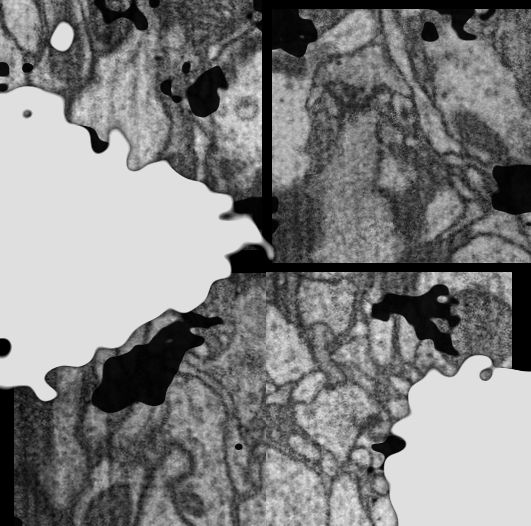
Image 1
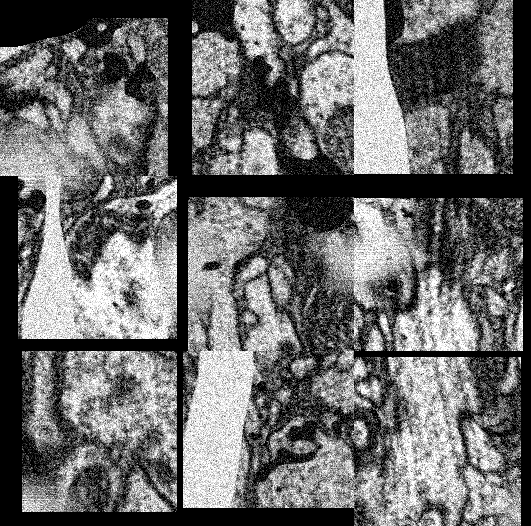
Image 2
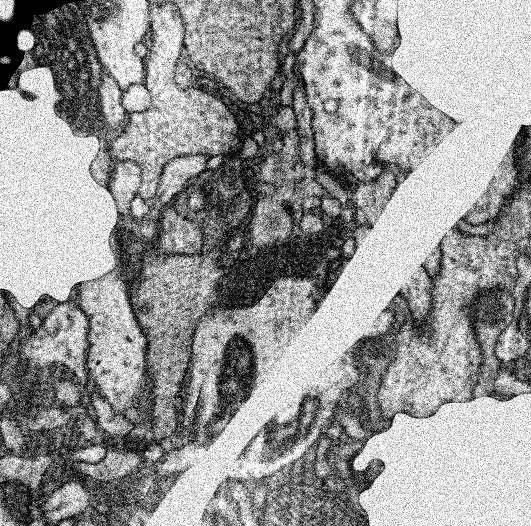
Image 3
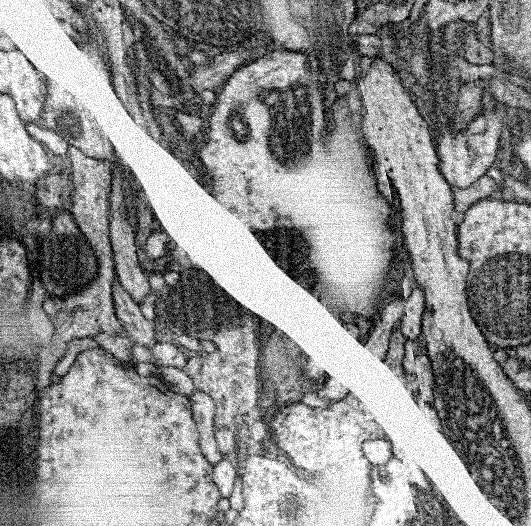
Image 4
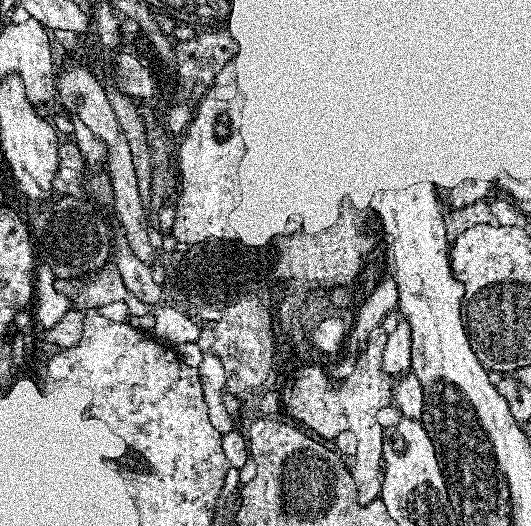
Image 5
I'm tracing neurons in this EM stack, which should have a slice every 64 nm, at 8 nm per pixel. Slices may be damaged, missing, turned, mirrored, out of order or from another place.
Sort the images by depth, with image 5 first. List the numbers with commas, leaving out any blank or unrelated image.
5, 4, 3, 2, 1

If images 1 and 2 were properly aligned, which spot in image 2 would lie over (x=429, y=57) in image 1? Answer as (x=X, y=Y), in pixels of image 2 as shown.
(x=88, y=67)

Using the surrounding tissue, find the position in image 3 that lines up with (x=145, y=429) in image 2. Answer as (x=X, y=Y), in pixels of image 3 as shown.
(x=369, y=94)

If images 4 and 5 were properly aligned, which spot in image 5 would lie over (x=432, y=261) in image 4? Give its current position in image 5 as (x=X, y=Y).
(x=421, y=290)

